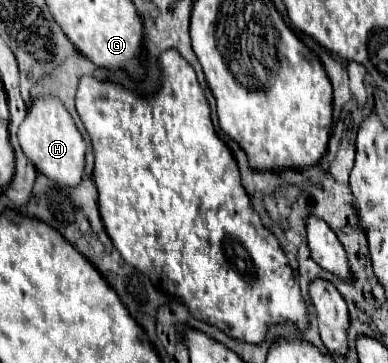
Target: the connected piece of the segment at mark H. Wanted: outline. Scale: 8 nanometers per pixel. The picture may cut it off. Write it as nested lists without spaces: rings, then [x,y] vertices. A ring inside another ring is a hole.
[[[49,95],[33,103],[25,121],[19,125],[19,143],[25,155],[37,167],[37,171],[43,173],[47,179],[55,181],[57,185],[65,185],[65,187],[75,187],[81,183],[87,145],[79,129],[75,127],[71,115],[67,113],[67,109],[57,97]]]

